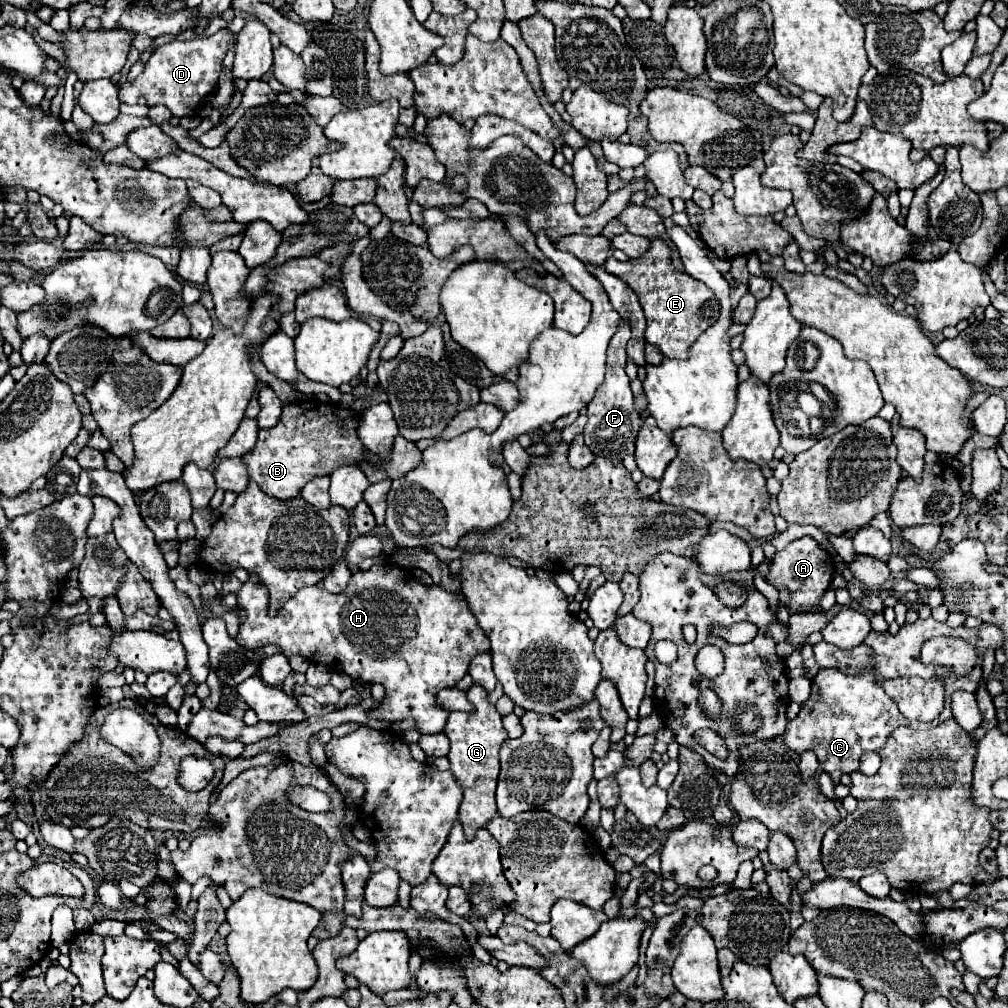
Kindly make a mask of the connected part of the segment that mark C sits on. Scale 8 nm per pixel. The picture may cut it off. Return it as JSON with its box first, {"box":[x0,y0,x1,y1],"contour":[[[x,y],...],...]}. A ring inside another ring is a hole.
{"box":[783,669,921,785],"contour":[[[821,669],[813,681],[809,699],[801,705],[799,715],[787,723],[783,737],[785,745],[797,753],[807,749],[815,751],[825,773],[829,773],[837,785],[843,773],[853,773],[859,769],[863,753],[879,751],[889,733],[899,727],[921,729],[921,723],[901,717],[895,701],[883,693],[871,673],[865,671],[859,677],[849,677],[837,669]]]}

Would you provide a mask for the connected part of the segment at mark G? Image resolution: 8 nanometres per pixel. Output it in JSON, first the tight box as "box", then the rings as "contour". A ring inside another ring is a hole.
{"box":[445,683,507,839],"contour":[[[473,683],[467,691],[467,699],[475,705],[473,713],[453,713],[447,719],[445,735],[451,741],[451,749],[447,753],[447,759],[451,763],[451,771],[455,773],[455,779],[463,787],[463,801],[459,805],[459,821],[463,823],[465,837],[473,839],[475,831],[485,827],[485,823],[493,817],[497,817],[497,803],[495,791],[497,777],[499,777],[499,747],[507,739],[507,731],[501,725],[501,715],[487,701],[487,691]]]}

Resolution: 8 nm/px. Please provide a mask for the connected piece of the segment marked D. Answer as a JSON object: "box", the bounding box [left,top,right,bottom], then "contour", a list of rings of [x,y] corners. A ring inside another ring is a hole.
{"box":[119,29,229,117],"contour":[[[221,29],[211,37],[179,41],[173,39],[161,47],[155,47],[149,61],[145,63],[143,73],[129,85],[121,85],[119,99],[123,103],[135,105],[137,99],[145,99],[149,107],[165,105],[175,117],[195,117],[207,97],[217,89],[223,57],[229,49],[229,33]]]}

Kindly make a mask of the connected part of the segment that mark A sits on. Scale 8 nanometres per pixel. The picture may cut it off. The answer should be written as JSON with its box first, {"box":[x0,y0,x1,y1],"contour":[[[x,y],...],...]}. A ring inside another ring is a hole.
{"box":[767,537,835,613],"contour":[[[801,537],[791,541],[783,551],[775,553],[769,563],[769,575],[767,583],[771,583],[775,589],[785,587],[789,591],[789,603],[785,603],[785,609],[789,613],[817,613],[821,611],[821,597],[829,589],[835,575],[835,563],[833,557],[819,547],[819,543],[811,537]]]}

